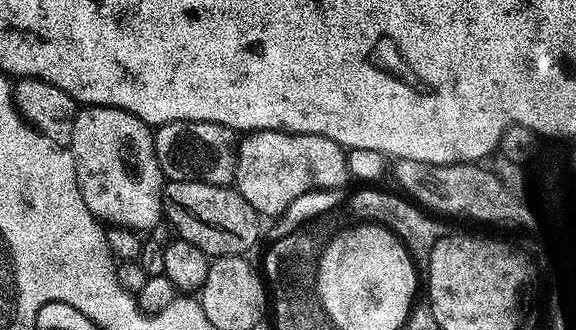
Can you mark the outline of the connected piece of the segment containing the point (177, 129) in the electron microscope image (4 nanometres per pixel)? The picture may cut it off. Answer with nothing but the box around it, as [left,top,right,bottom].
[154,120,237,185]

